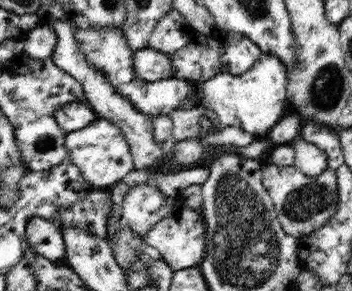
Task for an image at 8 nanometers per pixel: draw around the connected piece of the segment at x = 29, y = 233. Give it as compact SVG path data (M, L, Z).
M32 217L26 221L24 234L36 253L47 257L53 263L63 261L64 240L62 240L59 226L54 221Z

